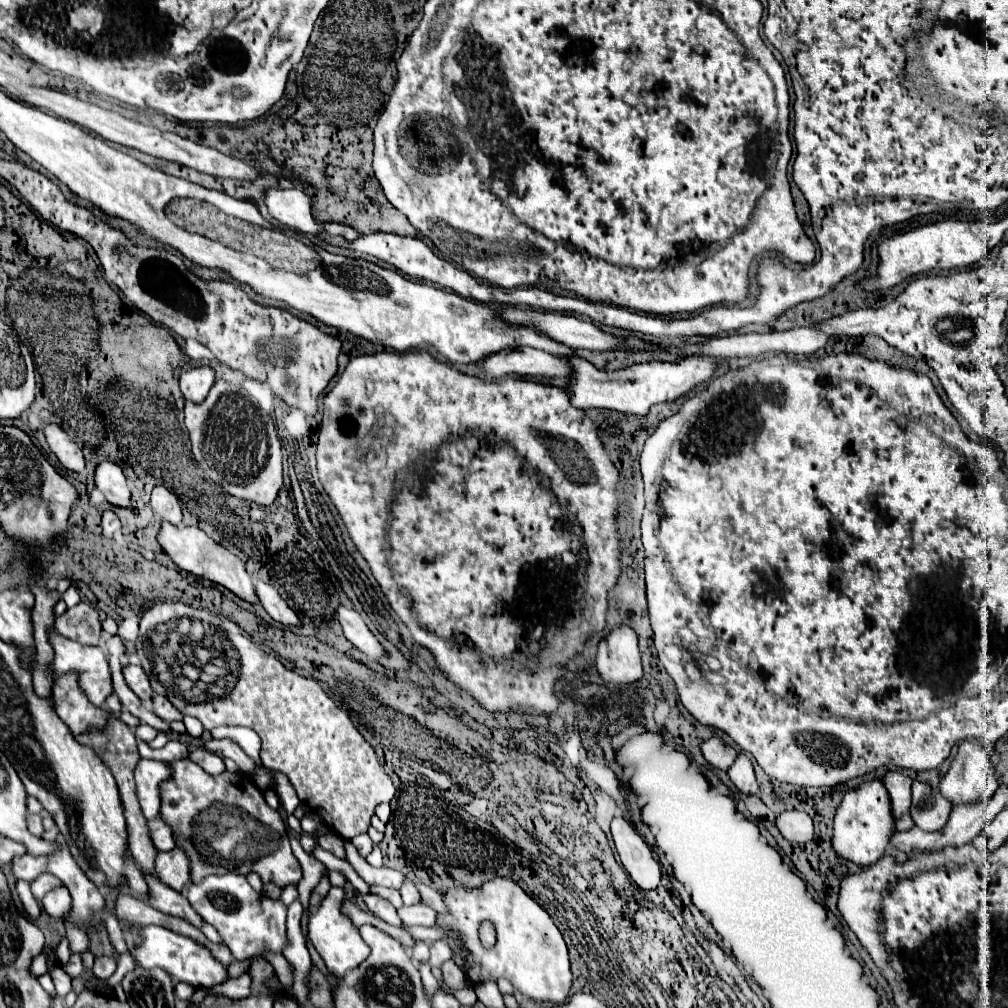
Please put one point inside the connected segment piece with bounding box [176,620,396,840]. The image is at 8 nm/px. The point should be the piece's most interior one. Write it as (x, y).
(304, 735)

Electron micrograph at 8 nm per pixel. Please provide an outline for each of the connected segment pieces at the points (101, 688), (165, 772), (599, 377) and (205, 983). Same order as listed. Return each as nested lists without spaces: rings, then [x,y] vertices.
[[[56,632],[50,634],[50,642],[54,646],[54,678],[76,670],[86,696],[92,702],[104,703],[112,692],[112,678],[104,650],[98,646],[76,644]]]
[[[140,760],[136,766],[136,786],[138,786],[138,800],[148,820],[156,818],[160,812],[160,784],[172,778],[170,762],[162,760]]]
[[[572,356],[568,358],[572,368],[576,368],[576,376],[572,376],[572,404],[580,410],[588,408],[606,408],[606,410],[616,410],[616,412],[626,412],[626,414],[636,414],[644,416],[650,406],[660,404],[660,402],[672,402],[678,396],[686,394],[690,388],[694,388],[700,382],[710,380],[718,360],[708,356],[692,356],[692,358],[682,358],[674,364],[670,362],[648,362],[648,364],[634,364],[630,368],[618,370],[618,372],[604,372],[594,368],[590,362]]]
[[[146,926],[142,930],[138,930],[138,934],[144,936],[144,944],[136,946],[134,944],[134,932],[128,930],[124,932],[126,944],[130,954],[144,966],[144,968],[164,968],[176,982],[188,982],[192,986],[200,986],[200,988],[212,988],[222,984],[224,980],[228,980],[228,970],[224,964],[220,964],[212,954],[208,954],[208,948],[198,944],[196,940],[188,938],[188,936],[180,936],[172,930],[166,930],[162,926]]]

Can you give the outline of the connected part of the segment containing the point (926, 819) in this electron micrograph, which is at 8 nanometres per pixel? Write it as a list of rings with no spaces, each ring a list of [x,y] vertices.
[[[914,780],[910,816],[920,830],[936,832],[944,828],[950,812],[952,812],[952,804],[938,790],[930,788],[924,782]]]

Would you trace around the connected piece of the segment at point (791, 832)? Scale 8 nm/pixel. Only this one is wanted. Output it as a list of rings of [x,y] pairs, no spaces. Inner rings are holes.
[[[798,810],[782,812],[776,818],[776,826],[788,842],[808,842],[814,836],[812,818],[806,812],[798,812]]]

